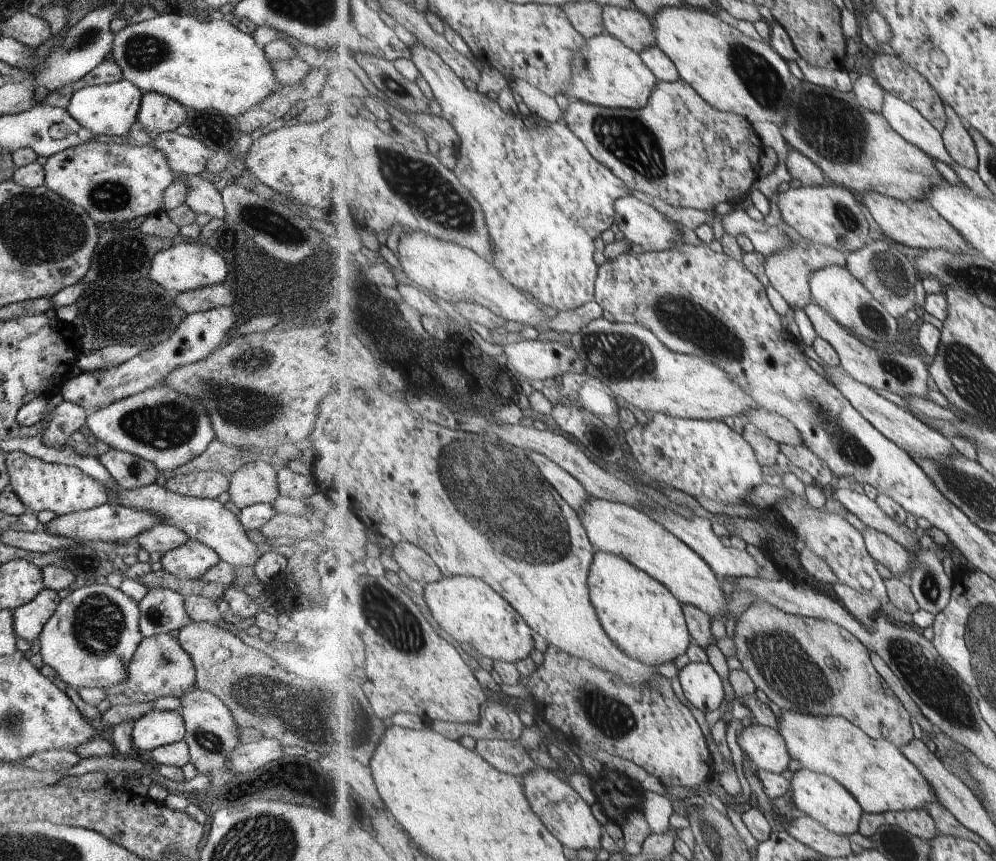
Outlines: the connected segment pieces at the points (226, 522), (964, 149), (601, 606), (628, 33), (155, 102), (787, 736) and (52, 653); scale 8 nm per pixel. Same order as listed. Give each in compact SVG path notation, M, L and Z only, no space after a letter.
M156 483L134 489L126 489L115 484L115 491L105 488L107 503L115 503L122 507L140 510L160 519L162 525L182 530L189 539L197 539L217 554L221 561L232 567L254 565L261 556L253 541L247 538L246 531L238 521L238 517L225 509L217 499L202 499L180 495Z
M945 104L945 110L948 116L946 127L942 130L945 146L951 153L951 156L960 166L978 170L980 158L976 142L968 127L957 111L949 104Z
M596 551L588 578L591 600L607 634L625 654L655 667L687 654L691 633L682 602L664 584L633 563Z
M604 5L604 23L607 32L621 39L621 42L624 42L631 50L639 54L649 47L657 46L656 28L653 20L637 8L624 9L613 5Z
M142 92L136 120L150 136L174 131L185 120L185 107L175 99L161 93Z
M783 710L777 723L793 759L801 768L825 773L837 779L861 803L865 813L927 809L929 803L939 803L937 795L921 771L890 740L871 738L861 727L844 716L812 715L796 710Z
M102 581L74 590L61 599L49 620L43 625L36 638L40 646L42 661L53 668L57 676L75 690L80 688L103 688L115 686L126 677L126 666L133 656L134 650L143 638L138 627L140 617L138 603L132 601L119 588L113 588Z

